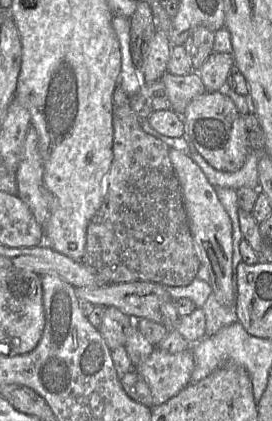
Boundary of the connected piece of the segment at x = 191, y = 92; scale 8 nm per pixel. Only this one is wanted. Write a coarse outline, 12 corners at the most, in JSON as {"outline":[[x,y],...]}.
{"outline":[[198,72],[161,81],[170,105],[183,116],[188,104],[206,92]]}

